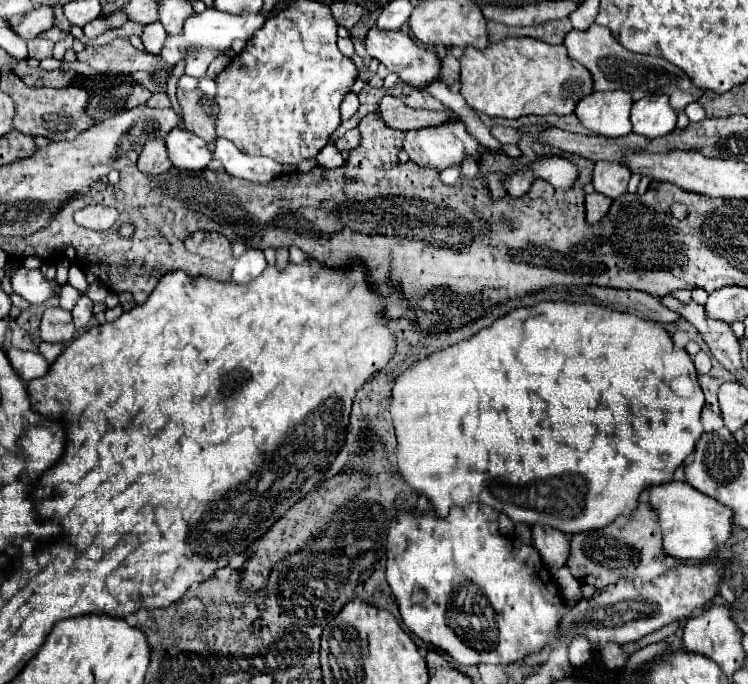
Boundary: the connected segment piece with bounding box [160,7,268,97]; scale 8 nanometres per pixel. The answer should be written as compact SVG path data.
M214 7L206 9L204 13L196 13L184 23L184 33L176 37L168 37L160 55L168 65L176 65L180 59L186 59L186 75L196 77L198 88L205 94L214 97L216 95L216 84L206 76L206 69L220 55L222 49L230 49L234 39L250 39L252 33L266 23L266 13L252 13L252 15L228 15L222 11L216 11Z

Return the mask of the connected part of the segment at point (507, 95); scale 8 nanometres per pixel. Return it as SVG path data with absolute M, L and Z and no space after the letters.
M502 39L498 43L492 43L488 45L484 51L480 49L474 49L474 47L466 47L464 49L464 55L460 59L460 65L462 65L462 89L460 93L464 95L466 103L476 109L478 113L486 113L490 117L504 117L504 119L518 119L518 117L524 117L528 115L545 116L554 113L554 115L572 115L574 109L576 109L576 103L588 95L594 93L594 83L592 83L592 75L588 69L584 69L580 63L568 59L568 51L564 45L550 45L550 43L544 43L544 41L538 41L538 39Z

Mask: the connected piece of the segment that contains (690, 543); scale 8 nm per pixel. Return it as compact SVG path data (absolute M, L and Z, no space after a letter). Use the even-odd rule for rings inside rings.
M670 481L648 489L650 503L658 513L660 531L664 537L664 549L670 557L690 563L710 559L710 555L732 537L732 511L712 497L702 495L688 483Z

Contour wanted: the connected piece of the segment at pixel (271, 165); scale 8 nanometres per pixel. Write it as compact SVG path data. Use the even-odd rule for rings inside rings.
M218 139L214 159L222 161L224 169L232 177L244 181L268 183L281 173L282 165L267 157L248 157L232 141Z

